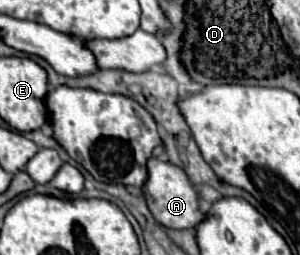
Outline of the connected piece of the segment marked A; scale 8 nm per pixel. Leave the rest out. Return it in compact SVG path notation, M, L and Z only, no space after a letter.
M158 158L148 160L148 180L144 186L144 194L146 194L150 212L166 228L190 230L190 228L196 228L208 216L200 210L200 204L198 204L200 196L198 196L196 188L192 186L192 182L188 180L186 172L182 172L182 168L170 164L170 162L162 162Z

